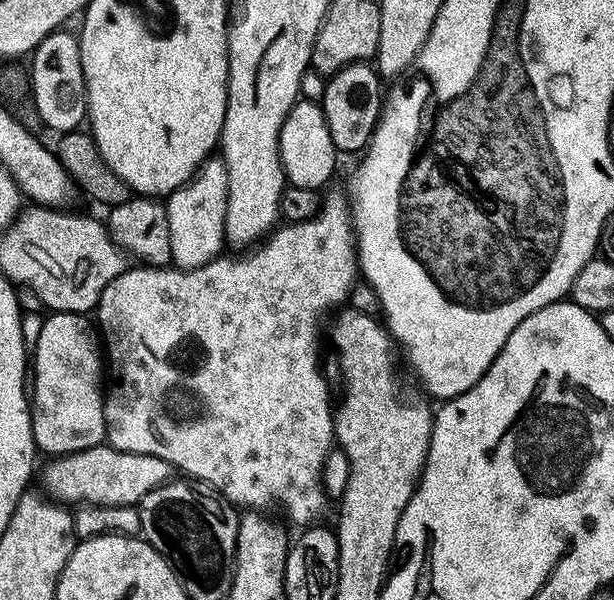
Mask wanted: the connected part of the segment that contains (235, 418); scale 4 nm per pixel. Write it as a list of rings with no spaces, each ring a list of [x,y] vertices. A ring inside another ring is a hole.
[[[339,194],[324,197],[318,212],[311,219],[280,225],[254,248],[240,254],[243,254],[240,258],[220,256],[192,270],[153,266],[143,266],[139,270],[127,268],[110,282],[105,292],[101,292],[97,330],[105,343],[105,362],[109,367],[109,385],[103,400],[106,441],[121,452],[137,452],[165,460],[188,479],[207,482],[236,507],[267,512],[270,506],[280,506],[293,525],[307,528],[320,521],[323,509],[329,505],[323,488],[323,465],[336,445],[333,401],[327,391],[327,382],[319,371],[319,350],[315,347],[315,337],[319,334],[319,321],[327,313],[330,315],[338,311],[350,299],[351,289],[361,274],[348,199]]]

